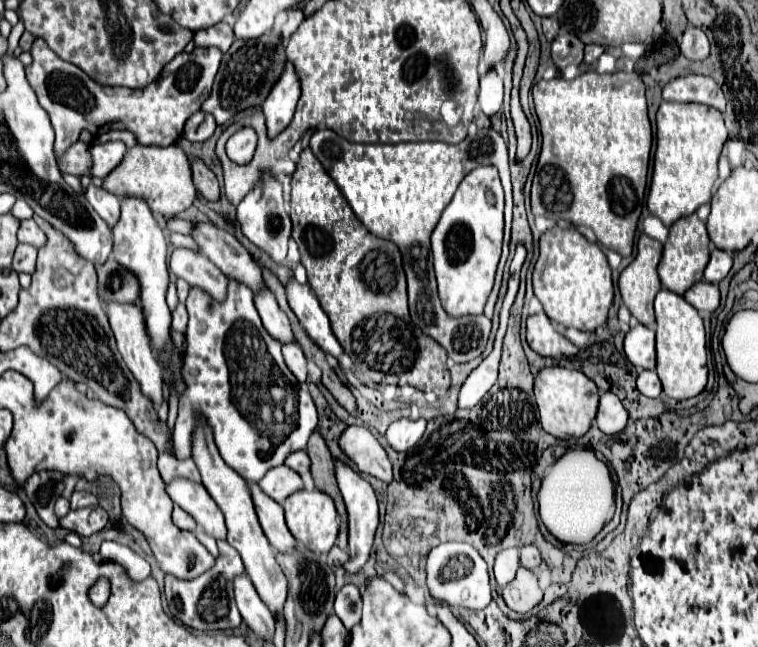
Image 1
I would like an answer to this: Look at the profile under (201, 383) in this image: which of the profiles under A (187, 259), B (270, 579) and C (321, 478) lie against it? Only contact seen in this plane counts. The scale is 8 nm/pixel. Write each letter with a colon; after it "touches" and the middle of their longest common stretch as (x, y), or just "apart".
A: touches (213, 296)
B: touches (219, 452)
C: touches (309, 437)

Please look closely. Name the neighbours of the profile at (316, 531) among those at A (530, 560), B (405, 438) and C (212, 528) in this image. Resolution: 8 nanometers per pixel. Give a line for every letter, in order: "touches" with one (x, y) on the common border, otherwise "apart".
A: apart
B: apart
C: apart

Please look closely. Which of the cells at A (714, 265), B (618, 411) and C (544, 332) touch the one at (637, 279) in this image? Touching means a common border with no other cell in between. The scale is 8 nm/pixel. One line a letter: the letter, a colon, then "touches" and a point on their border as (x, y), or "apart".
A: apart
B: apart
C: apart

